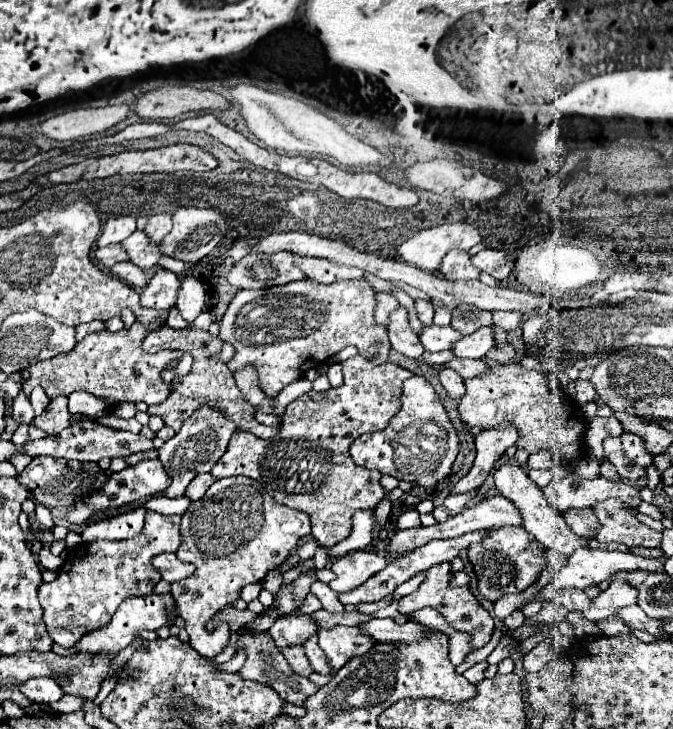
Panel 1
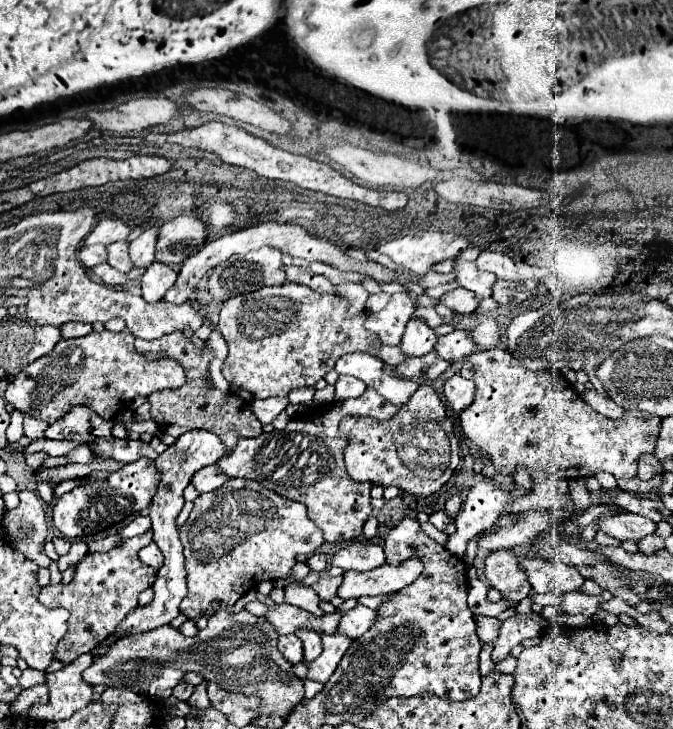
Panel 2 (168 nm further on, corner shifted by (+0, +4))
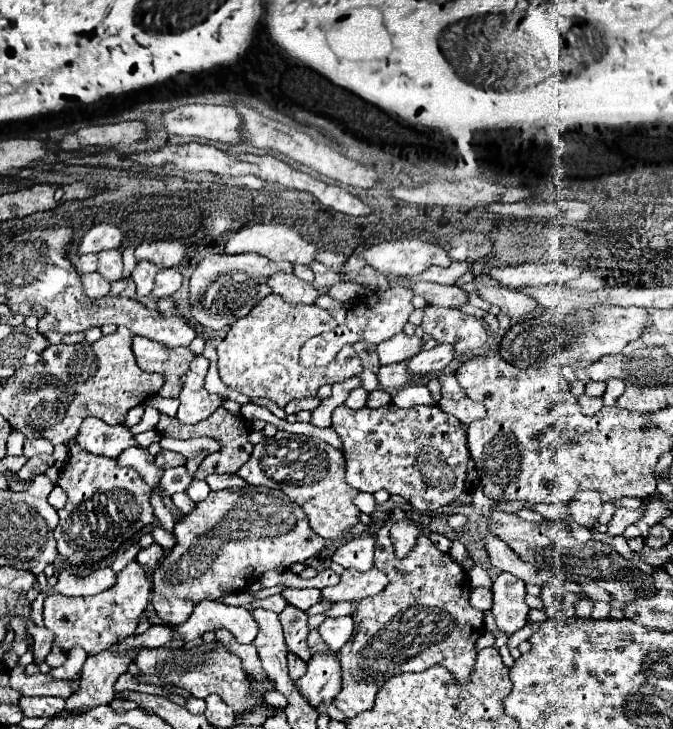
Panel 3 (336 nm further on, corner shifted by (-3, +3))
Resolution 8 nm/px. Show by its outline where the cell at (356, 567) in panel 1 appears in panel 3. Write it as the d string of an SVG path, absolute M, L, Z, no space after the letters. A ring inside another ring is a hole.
M358 537L350 539L342 547L336 549L332 555L332 561L346 567L346 569L358 569L368 571L374 567L374 539L372 537Z

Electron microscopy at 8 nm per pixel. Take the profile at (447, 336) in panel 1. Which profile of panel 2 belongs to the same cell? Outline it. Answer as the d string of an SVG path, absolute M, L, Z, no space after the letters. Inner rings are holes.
M411 320L407 322L407 330L403 334L399 348L405 356L423 356L427 352L433 352L435 342L437 342L437 336L425 322Z

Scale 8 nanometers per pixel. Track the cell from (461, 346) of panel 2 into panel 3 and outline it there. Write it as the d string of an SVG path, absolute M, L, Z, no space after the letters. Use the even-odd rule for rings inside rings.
M436 345L434 349L420 351L418 355L414 355L408 361L408 369L412 373L430 375L434 371L444 369L452 359L454 359L454 347L450 347L450 345Z

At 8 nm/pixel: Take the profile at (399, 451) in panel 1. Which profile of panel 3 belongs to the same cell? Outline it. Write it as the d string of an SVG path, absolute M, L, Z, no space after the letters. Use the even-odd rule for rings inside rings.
M394 403L378 409L358 409L352 411L346 405L340 405L332 413L332 429L342 439L344 457L346 457L346 483L364 493L376 493L386 489L390 493L402 495L412 507L422 513L432 513L442 505L448 505L460 497L464 491L468 447L466 433L462 423L452 415L446 415L438 405L400 409Z

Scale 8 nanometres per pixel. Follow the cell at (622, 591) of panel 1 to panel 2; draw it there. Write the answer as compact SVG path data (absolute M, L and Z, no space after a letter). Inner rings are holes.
M567 592L563 594L559 608L567 614L583 614L583 616L593 616L599 610L601 596L589 596L583 592Z

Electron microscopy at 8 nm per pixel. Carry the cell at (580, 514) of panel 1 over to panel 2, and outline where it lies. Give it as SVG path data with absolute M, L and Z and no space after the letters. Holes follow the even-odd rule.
M623 512L611 518L605 518L603 522L599 522L599 530L607 532L609 536L617 538L617 540L633 540L639 542L641 538L645 538L647 534L653 534L657 530L657 524L651 522L649 518L643 518L639 514L631 514L631 512Z

